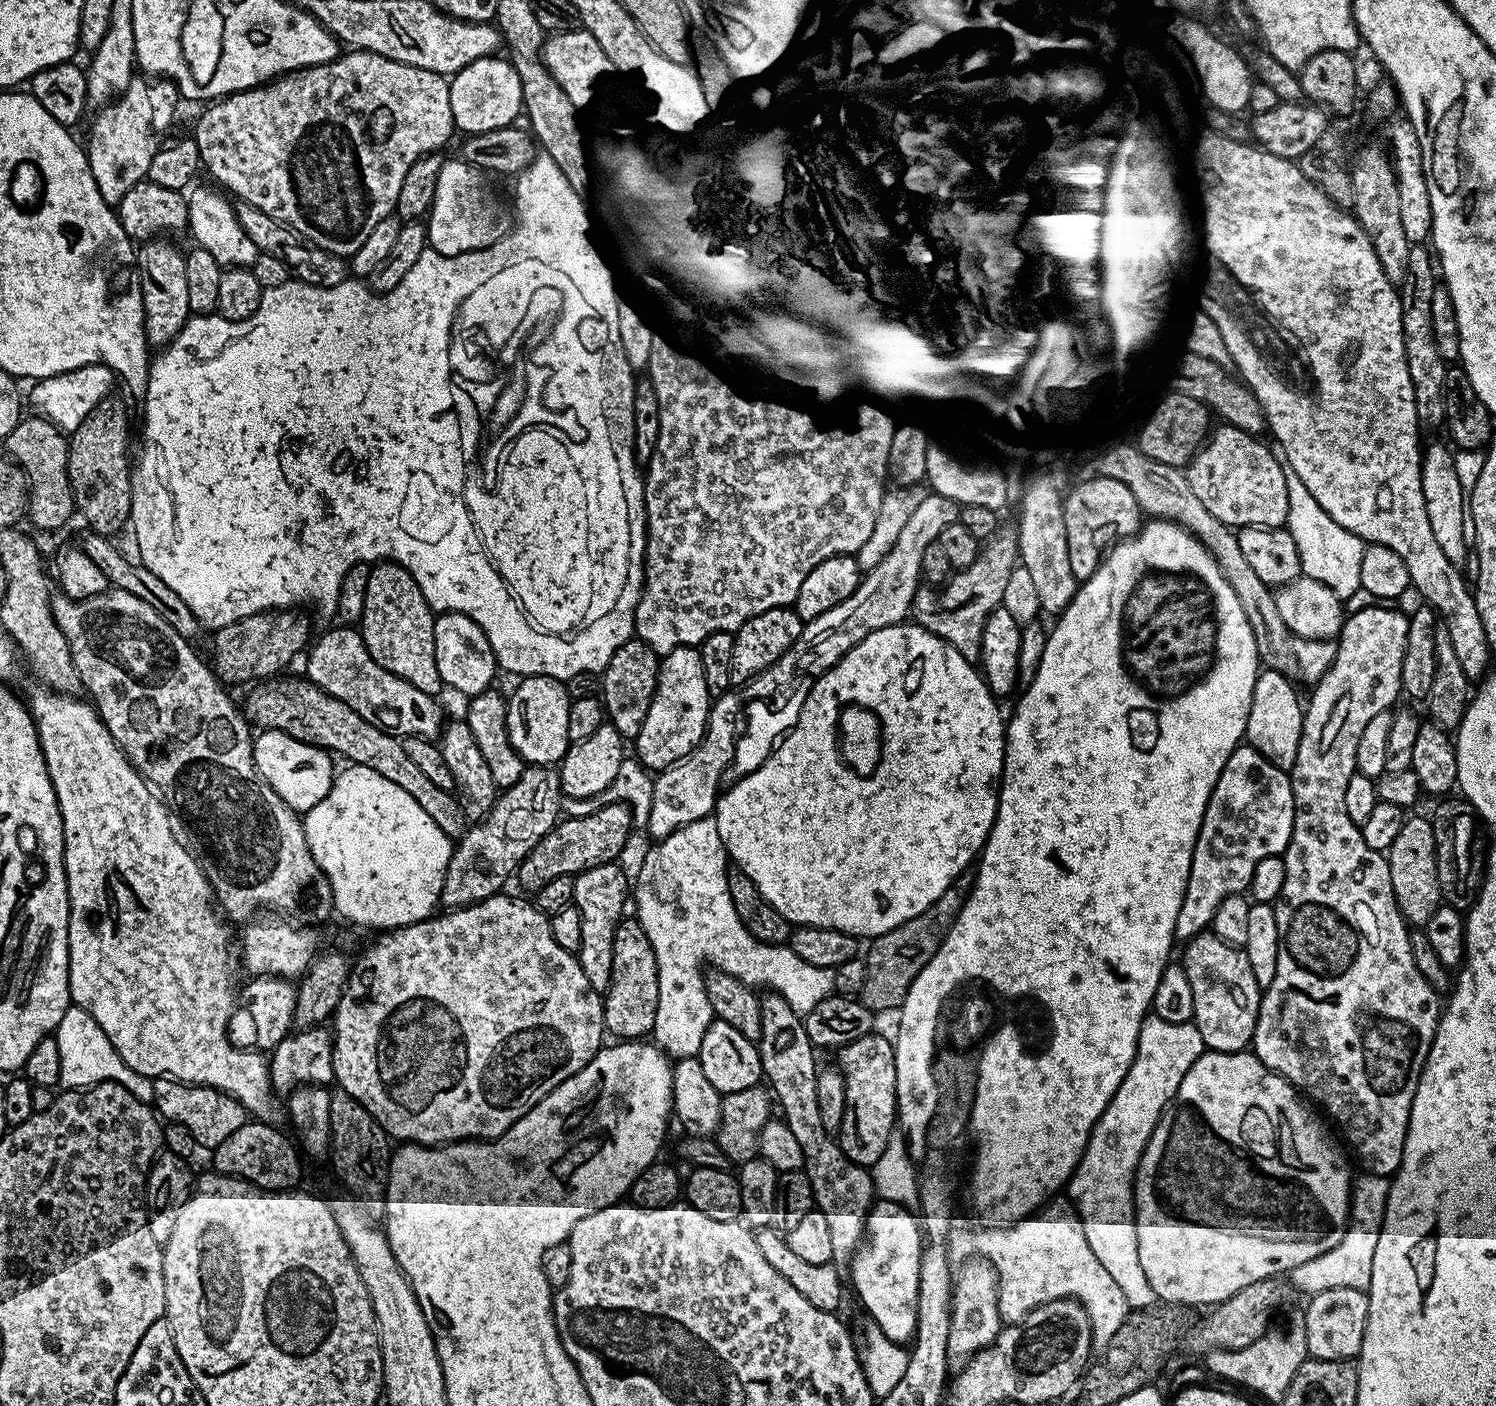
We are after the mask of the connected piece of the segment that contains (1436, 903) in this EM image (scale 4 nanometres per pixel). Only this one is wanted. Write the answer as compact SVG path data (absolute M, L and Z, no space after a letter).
M1409 815L1398 833L1398 838L1394 838L1394 842L1388 847L1386 855L1398 910L1409 925L1428 925L1432 915L1442 907L1431 819L1427 815Z

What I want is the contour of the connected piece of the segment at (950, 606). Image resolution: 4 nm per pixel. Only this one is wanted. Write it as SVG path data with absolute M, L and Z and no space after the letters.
M997 535L987 541L980 557L971 566L957 571L939 590L932 586L921 586L916 591L911 615L921 628L954 646L962 658L979 661L984 627L992 612L1003 605L1006 584L1010 582L1010 576L1017 567L1017 537Z

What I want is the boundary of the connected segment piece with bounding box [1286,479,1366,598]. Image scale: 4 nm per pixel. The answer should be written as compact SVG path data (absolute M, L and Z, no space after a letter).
M1293 479L1289 483L1288 497L1290 510L1286 528L1292 533L1298 546L1303 575L1330 586L1330 590L1334 590L1334 594L1342 598L1349 598L1348 596L1354 595L1355 592L1359 593L1364 568L1363 554L1366 547L1364 541L1350 534L1350 530L1338 526L1338 522L1334 522L1334 518L1330 518L1330 514L1326 514L1326 510L1318 506L1314 494L1310 494L1310 490L1306 490L1306 486L1302 486L1300 480Z

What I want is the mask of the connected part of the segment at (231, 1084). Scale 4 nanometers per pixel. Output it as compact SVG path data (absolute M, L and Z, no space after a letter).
M36 686L32 697L27 697L26 700L27 707L32 713L32 721L36 724L40 749L44 755L46 770L50 774L50 782L54 786L54 794L58 798L64 827L64 869L68 883L68 995L71 1003L92 1015L94 1022L102 1026L106 1038L110 1038L114 1050L118 1050L118 1054L124 1059L124 1064L133 1068L138 1074L149 1078L183 1080L186 1084L204 1084L207 1088L216 1088L219 1092L233 1096L243 1106L245 1113L252 1115L253 1112L256 1115L253 1117L257 1121L271 1121L273 1119L271 1116L276 1112L276 1104L272 1101L274 1089L272 1079L268 1076L268 1060L260 1057L263 1055L259 1051L243 1052L228 1041L228 1023L232 1020L232 1007L236 1004L238 960L234 955L234 936L228 933L229 925L222 919L214 903L212 884L205 878L203 870L192 857L191 851L182 843L181 837L180 840L176 837L168 805L153 791L148 781L136 771L123 750L116 745L110 730L106 730L95 707L91 703L83 704L76 699L80 698Z

